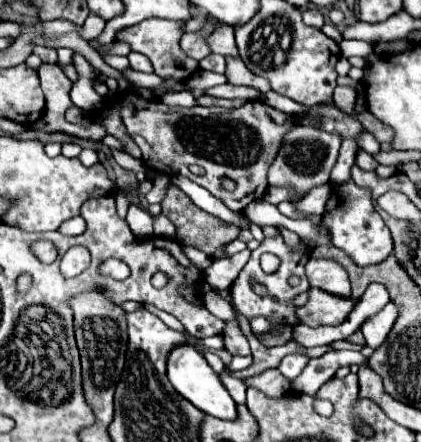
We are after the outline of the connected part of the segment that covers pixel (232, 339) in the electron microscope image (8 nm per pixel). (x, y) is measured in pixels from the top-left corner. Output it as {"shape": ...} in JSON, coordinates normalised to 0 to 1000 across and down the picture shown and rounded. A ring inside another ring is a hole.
{"shape":[[[558,729],[534,733],[534,751],[530,751],[530,769],[534,769],[534,792],[549,805],[596,805],[596,787],[587,765],[577,760],[577,751],[568,747],[568,738]]]}

